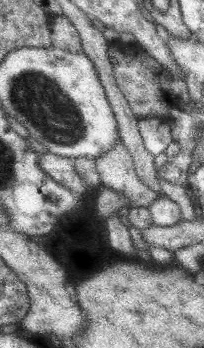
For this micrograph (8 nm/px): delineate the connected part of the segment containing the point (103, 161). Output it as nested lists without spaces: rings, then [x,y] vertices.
[[[120,138],[102,156],[94,157],[94,165],[101,185],[123,195],[130,207],[147,208],[159,197],[141,182],[132,164],[131,156]]]

